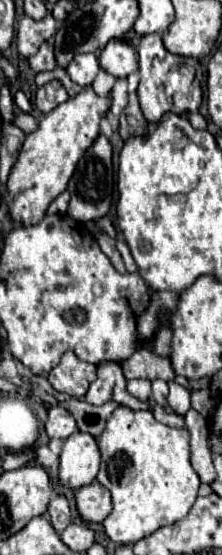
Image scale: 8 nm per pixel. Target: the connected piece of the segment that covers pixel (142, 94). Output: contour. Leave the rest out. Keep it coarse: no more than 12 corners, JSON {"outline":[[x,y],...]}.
{"outline":[[158,33],[138,47],[144,117],[198,111],[196,67]]}

